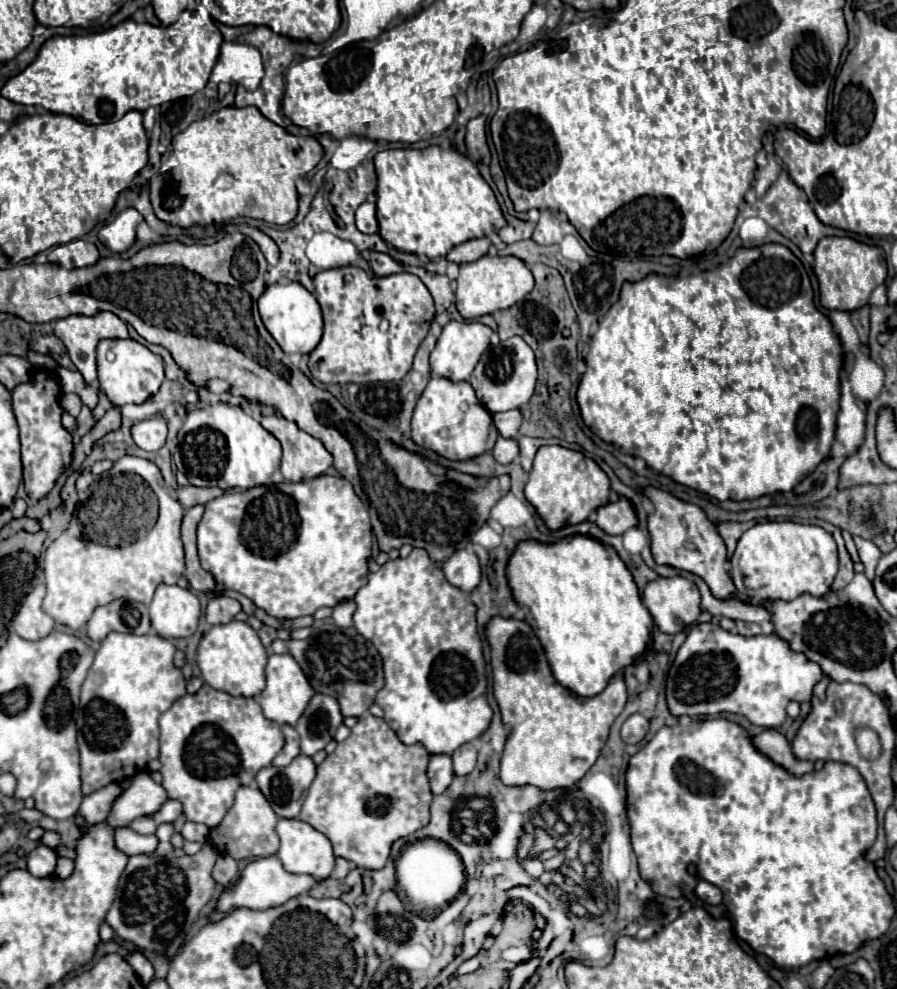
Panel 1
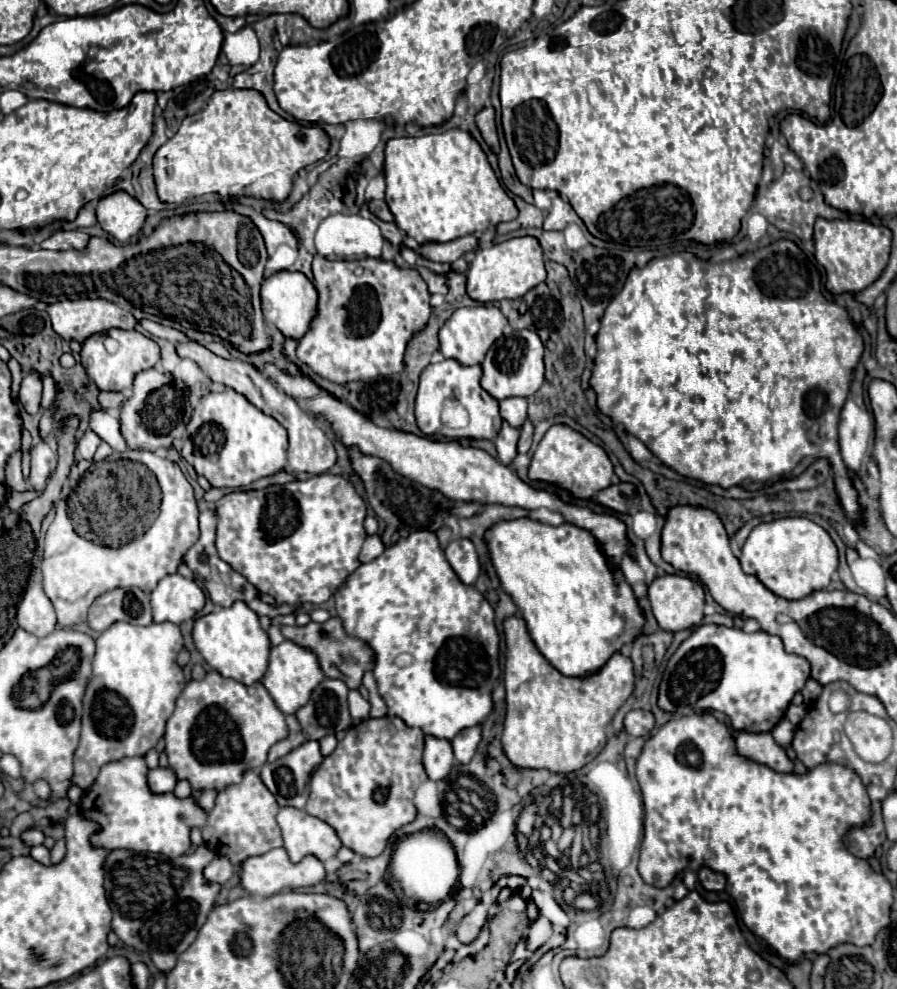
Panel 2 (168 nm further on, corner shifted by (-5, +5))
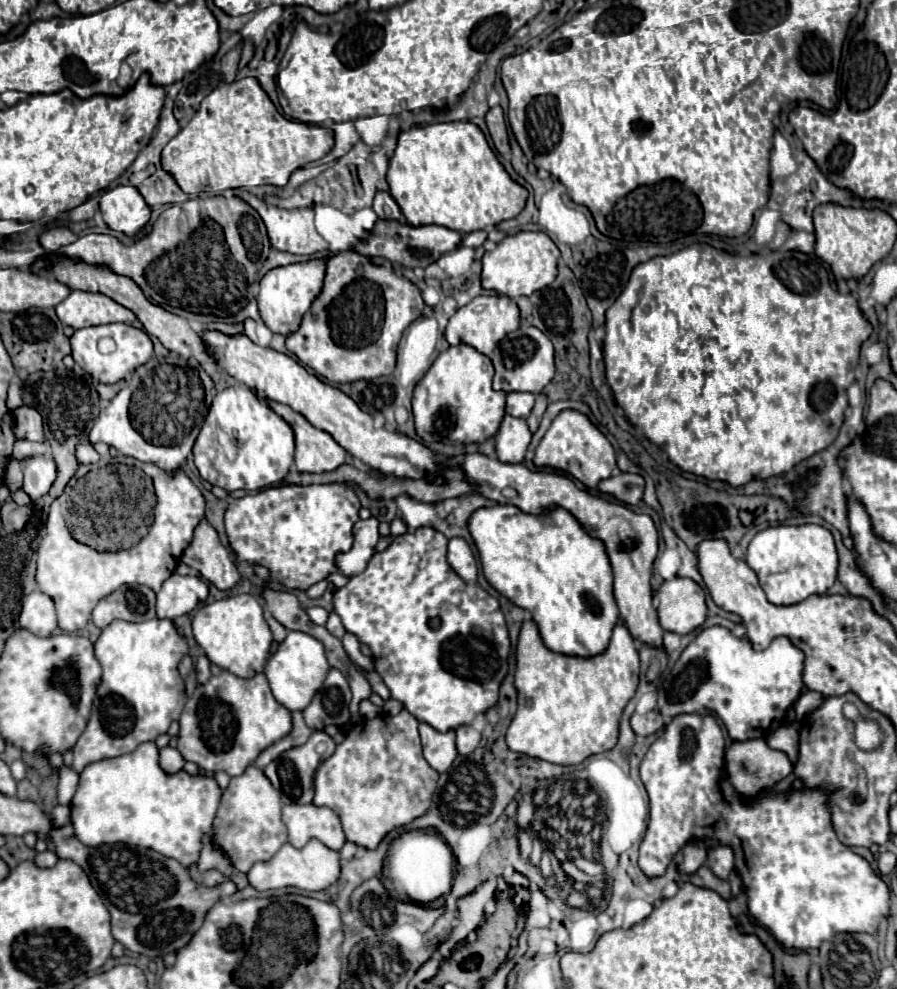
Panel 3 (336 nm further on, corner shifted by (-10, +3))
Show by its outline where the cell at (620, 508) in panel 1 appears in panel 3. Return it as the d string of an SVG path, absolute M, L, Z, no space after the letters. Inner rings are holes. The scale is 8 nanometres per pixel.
M617 473L617 475L611 475L609 479L603 479L597 485L601 493L613 495L625 505L637 505L643 497L643 487L645 487L643 477L635 473Z

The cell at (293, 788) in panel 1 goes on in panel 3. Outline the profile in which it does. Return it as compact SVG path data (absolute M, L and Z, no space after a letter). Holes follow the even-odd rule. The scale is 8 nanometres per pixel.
M313 731L311 739L305 745L293 747L279 755L279 759L271 761L263 773L273 783L273 787L281 793L283 803L311 803L313 801L313 777L321 761L325 761L335 751L335 741L325 731Z

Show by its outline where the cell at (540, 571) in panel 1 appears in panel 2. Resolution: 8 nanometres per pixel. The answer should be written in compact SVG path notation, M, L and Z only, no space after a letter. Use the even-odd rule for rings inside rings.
M514 519L514 521L502 521L498 525L494 525L492 529L486 531L486 543L488 543L488 549L490 549L490 557L492 557L492 563L496 567L496 573L500 577L500 585L502 589L514 599L514 603L518 605L518 609L522 611L524 615L524 621L528 625L528 631L536 643L536 647L540 649L540 653L566 677L588 677L590 673L598 673L598 669L602 669L602 665L606 665L606 661L614 655L614 651L620 651L616 647L616 637L620 635L620 623L624 621L624 615L626 613L636 613L636 615L642 615L642 609L638 605L638 599L634 597L634 591L632 587L628 585L622 569L612 569L608 565L608 557L606 553L602 551L600 543L596 541L596 537L592 533L588 533L586 529L582 529L572 523L564 523L560 527L550 527L550 525L544 525L540 521L534 521L534 519Z

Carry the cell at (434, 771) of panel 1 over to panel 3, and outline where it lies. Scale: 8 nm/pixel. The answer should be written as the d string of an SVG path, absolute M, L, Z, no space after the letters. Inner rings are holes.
M419 723L419 735L421 735L421 745L423 745L423 755L427 763L439 771L445 773L453 759L457 757L457 747L455 747L455 733L453 731L435 731L427 723Z

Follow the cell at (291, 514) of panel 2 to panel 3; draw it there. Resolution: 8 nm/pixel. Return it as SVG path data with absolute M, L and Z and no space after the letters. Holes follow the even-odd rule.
M331 483L331 485L281 485L281 487L271 487L271 489L259 491L257 495L247 495L247 497L241 497L241 499L231 499L229 509L225 513L225 529L227 529L227 535L229 535L229 543L231 543L233 551L237 553L239 561L247 561L249 565L257 563L257 565L267 567L271 571L271 579L279 581L287 589L303 589L303 591L307 591L313 583L317 583L317 581L325 579L329 573L337 571L335 555L339 551L349 551L349 547L353 543L351 529L353 529L353 523L359 519L359 509L361 509L361 503L359 503L355 491L349 485L339 485L339 483Z

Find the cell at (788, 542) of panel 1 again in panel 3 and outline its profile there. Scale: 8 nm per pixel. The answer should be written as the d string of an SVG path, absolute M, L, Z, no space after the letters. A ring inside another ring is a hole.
M781 525L759 531L749 543L745 561L755 571L761 589L773 605L795 605L811 595L823 595L837 579L835 541L821 525Z

